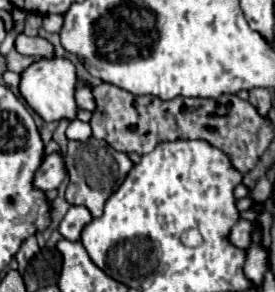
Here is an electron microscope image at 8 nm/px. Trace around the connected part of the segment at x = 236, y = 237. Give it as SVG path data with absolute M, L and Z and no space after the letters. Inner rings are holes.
M238 220L234 224L234 228L230 230L230 234L228 234L228 240L236 248L248 248L250 232L252 232L252 224L248 220Z

